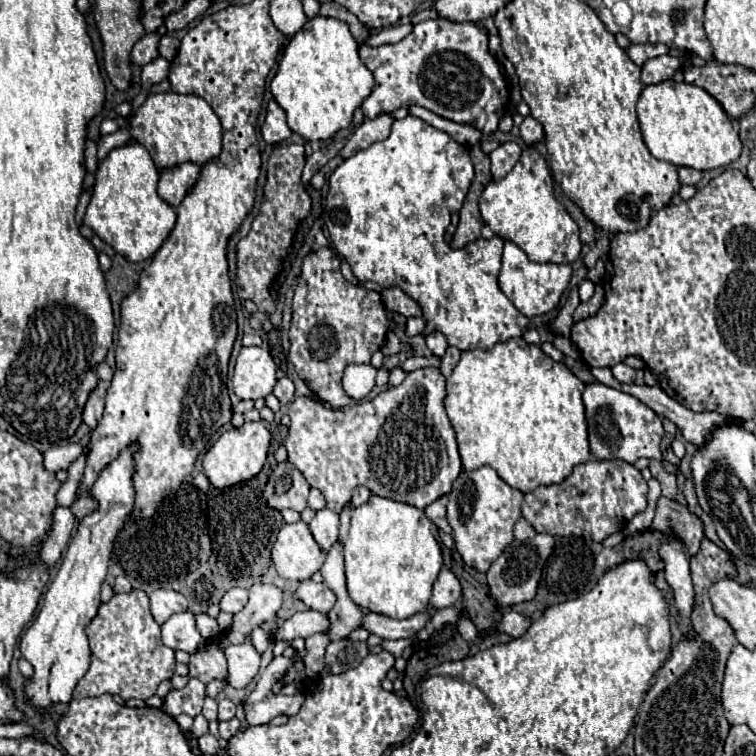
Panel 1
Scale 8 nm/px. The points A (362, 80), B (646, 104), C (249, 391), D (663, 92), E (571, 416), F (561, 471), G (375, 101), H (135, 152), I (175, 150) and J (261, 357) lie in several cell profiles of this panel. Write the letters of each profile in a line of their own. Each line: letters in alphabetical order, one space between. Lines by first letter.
A
B D
C J
E F
G
H
I

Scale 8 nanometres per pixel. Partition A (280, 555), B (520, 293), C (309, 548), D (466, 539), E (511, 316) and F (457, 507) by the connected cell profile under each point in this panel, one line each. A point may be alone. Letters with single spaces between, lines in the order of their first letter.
A C
B
D F
E

